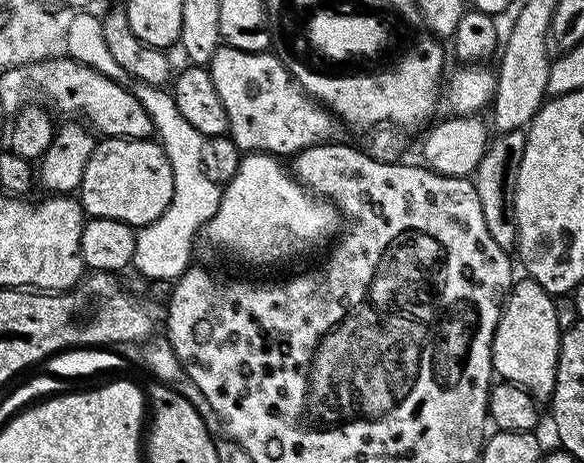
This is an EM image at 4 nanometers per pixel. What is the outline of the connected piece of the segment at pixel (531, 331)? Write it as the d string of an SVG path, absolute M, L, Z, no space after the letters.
M531 279L517 280L504 298L504 307L500 311L500 322L494 331L492 340L492 368L497 378L506 380L512 385L522 387L537 402L544 403L551 398L556 386L558 355L560 354L560 335L558 315L554 315L556 306L553 294L547 293L537 281Z

